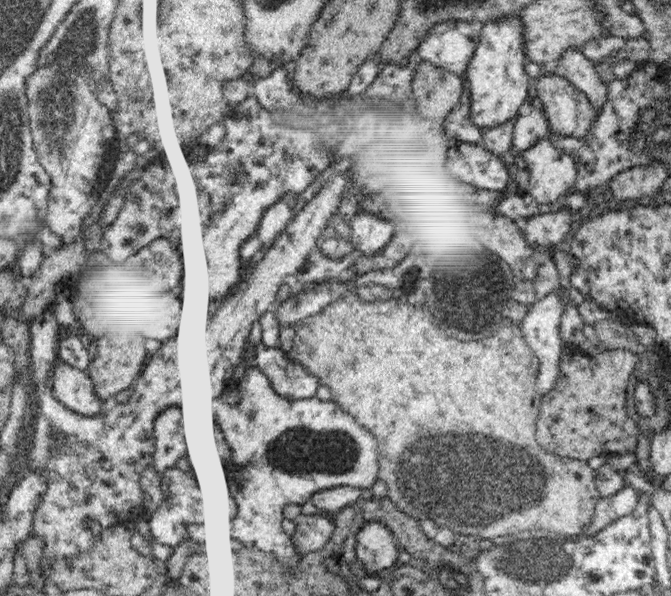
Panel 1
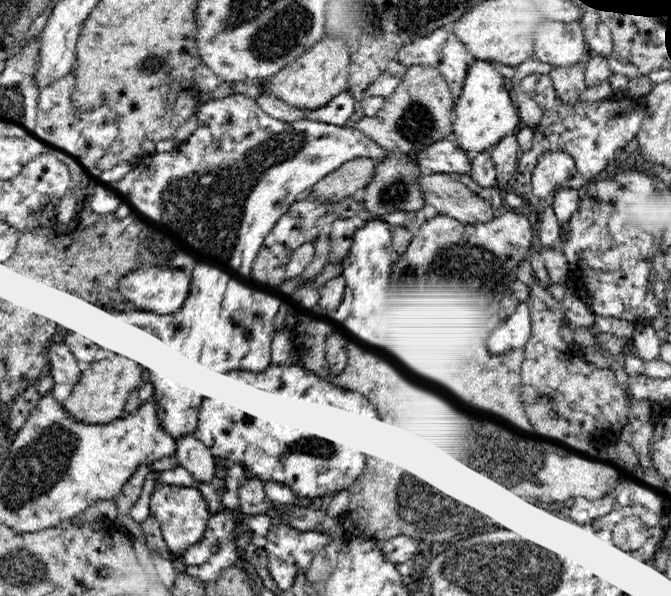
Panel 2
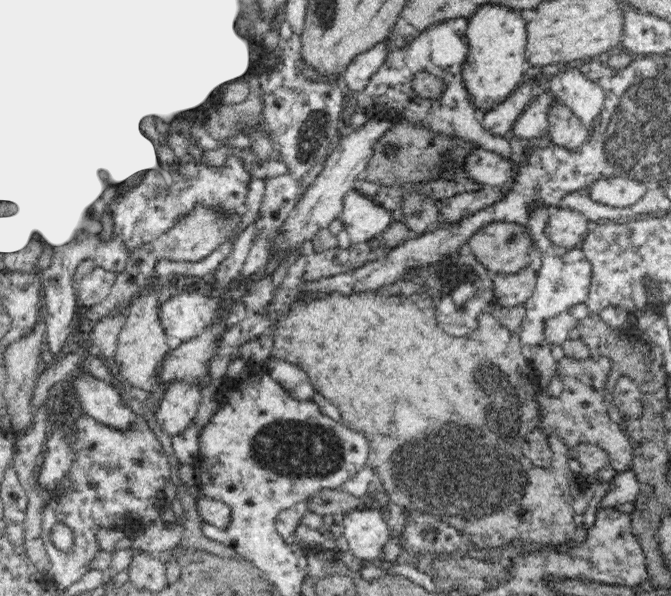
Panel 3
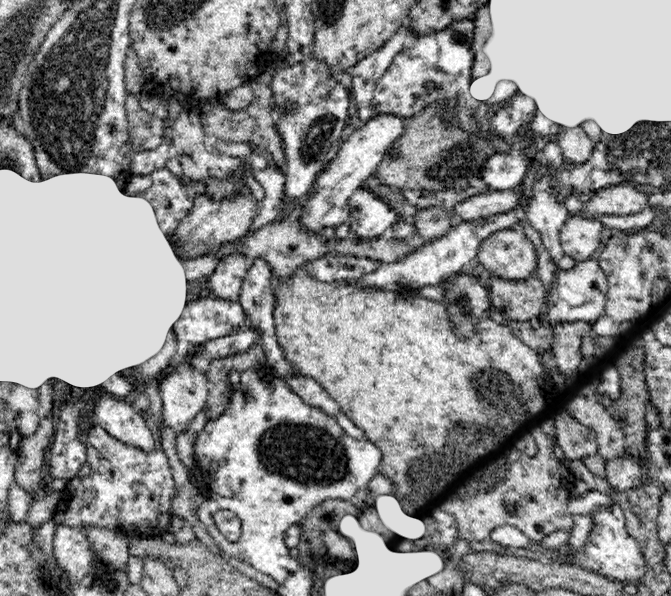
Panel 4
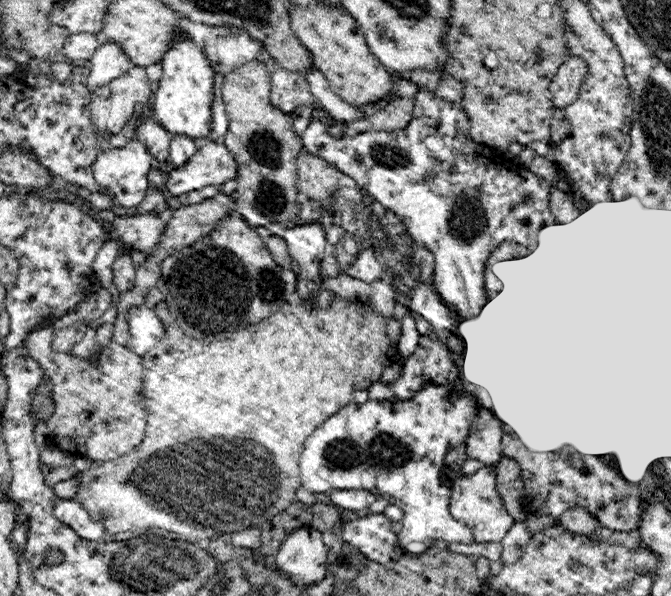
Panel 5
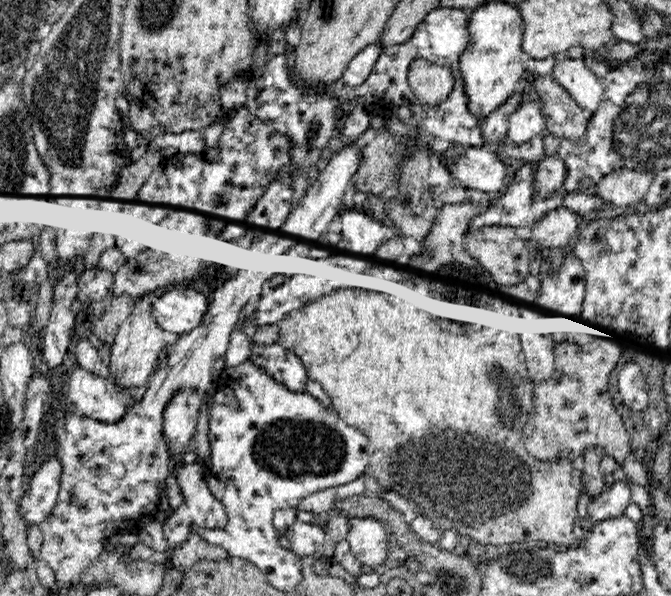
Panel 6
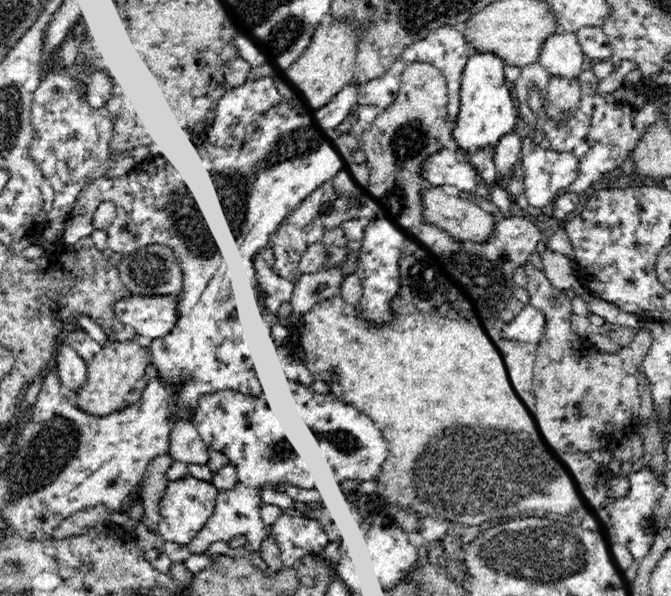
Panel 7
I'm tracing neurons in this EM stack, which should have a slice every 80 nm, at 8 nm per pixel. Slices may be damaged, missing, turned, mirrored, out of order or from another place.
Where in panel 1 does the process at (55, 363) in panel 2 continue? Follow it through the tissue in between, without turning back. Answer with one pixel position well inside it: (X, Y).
(74, 388)

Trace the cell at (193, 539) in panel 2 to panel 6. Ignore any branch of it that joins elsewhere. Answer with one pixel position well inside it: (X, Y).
(200, 509)

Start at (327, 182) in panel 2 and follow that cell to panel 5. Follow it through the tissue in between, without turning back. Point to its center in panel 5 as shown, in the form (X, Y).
(315, 179)

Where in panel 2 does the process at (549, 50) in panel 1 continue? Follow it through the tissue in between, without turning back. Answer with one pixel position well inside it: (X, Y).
(502, 30)

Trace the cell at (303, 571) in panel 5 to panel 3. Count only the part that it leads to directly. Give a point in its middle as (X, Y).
(367, 533)

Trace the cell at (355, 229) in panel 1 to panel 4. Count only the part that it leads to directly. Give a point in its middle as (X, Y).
(369, 216)

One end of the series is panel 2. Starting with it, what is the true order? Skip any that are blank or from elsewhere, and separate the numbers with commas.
2, 7, 5, 1, 6, 3, 4

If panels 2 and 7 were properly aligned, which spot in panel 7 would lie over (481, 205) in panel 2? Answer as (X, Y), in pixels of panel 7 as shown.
(474, 217)

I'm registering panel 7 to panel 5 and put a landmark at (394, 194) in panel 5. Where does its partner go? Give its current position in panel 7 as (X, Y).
(291, 185)

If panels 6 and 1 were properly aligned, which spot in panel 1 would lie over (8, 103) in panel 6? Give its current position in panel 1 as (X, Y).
(2, 105)

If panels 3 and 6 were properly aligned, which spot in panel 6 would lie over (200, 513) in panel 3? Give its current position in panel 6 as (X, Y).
(199, 517)

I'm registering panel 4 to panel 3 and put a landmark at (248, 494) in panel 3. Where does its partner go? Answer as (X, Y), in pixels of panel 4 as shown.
(255, 502)

